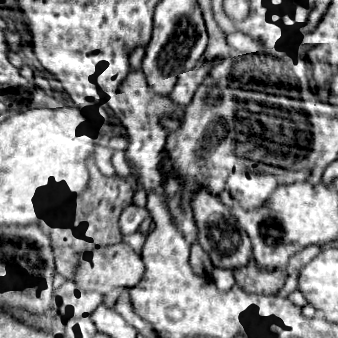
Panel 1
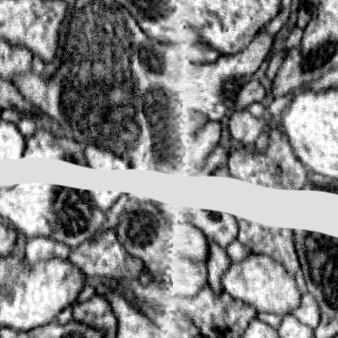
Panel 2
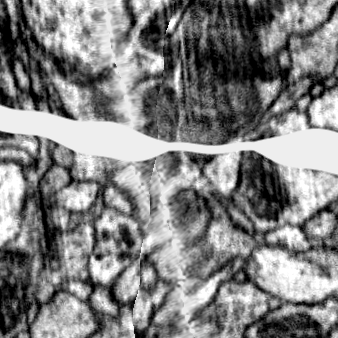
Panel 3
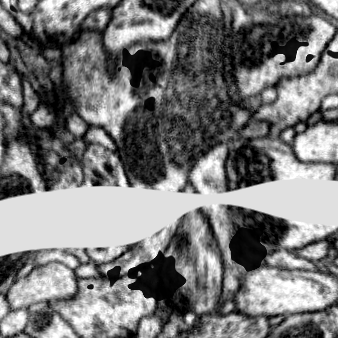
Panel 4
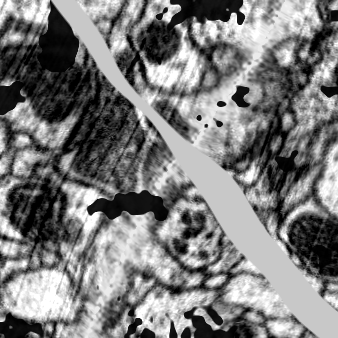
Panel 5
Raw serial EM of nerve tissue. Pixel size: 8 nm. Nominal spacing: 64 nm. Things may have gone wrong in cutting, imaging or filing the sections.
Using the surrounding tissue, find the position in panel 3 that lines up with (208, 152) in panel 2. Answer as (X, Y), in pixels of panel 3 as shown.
(118, 218)

